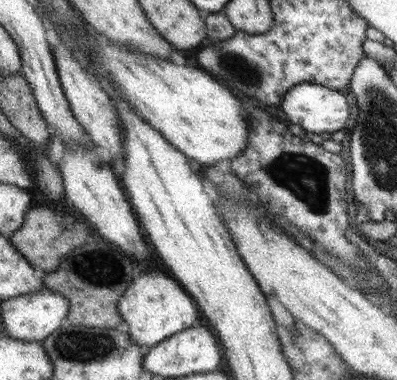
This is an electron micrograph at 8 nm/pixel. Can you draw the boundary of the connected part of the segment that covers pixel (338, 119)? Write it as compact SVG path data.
M309 82L296 85L279 105L279 112L283 114L286 121L298 124L303 130L315 134L344 130L350 116L349 109L349 102L342 92L330 90L330 87L309 84Z

